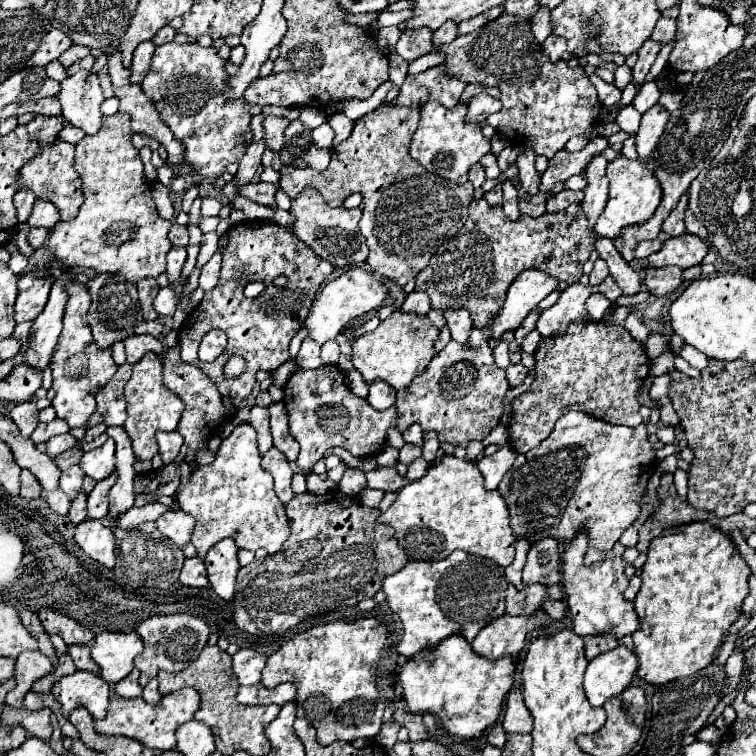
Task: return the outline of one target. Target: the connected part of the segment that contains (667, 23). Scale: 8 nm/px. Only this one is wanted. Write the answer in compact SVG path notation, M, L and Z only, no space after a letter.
M659 18L651 38L653 38L655 42L659 42L661 46L669 44L669 42L675 38L675 20L673 20L673 18Z

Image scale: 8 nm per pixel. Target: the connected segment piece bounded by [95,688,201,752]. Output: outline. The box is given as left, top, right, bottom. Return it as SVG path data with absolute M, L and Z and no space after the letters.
M183 688L177 690L169 696L163 696L163 700L155 706L147 704L143 698L133 698L133 700L111 700L109 702L109 712L105 720L95 720L95 730L105 736L127 736L133 740L139 740L143 746L151 750L175 750L175 730L183 724L193 720L195 712L199 710L199 692L195 688Z

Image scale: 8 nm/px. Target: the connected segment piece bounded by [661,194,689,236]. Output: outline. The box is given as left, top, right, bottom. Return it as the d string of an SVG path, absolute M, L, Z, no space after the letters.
M685 194L685 196L681 196L681 200L679 200L677 208L675 208L675 210L669 214L669 218L663 222L661 230L663 230L667 236L681 236L681 234L685 232L683 218L685 218L685 208L687 208L687 202L689 202L687 194Z

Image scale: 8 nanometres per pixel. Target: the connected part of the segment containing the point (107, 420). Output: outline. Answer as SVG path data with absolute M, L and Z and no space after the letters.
M121 364L119 370L115 372L115 376L107 382L107 386L103 386L97 394L97 412L89 418L87 428L103 422L107 426L123 426L125 418L127 418L127 402L125 402L125 394L123 388L127 384L127 378L131 378L131 364Z

